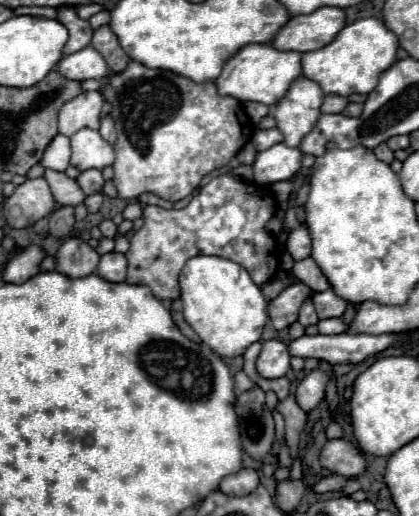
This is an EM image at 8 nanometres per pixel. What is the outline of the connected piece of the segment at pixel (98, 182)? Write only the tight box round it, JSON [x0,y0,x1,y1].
[76,169,104,195]

